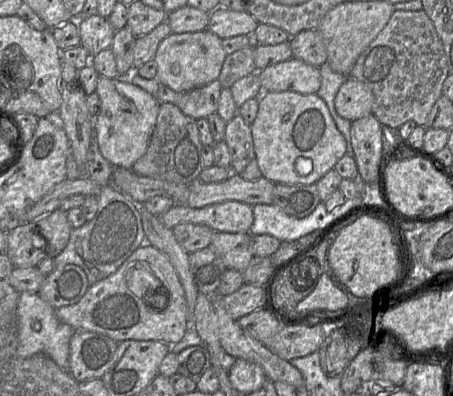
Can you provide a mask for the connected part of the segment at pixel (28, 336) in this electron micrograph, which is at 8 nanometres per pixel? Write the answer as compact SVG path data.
M24 291L19 294L17 317L17 354L22 358L28 358L42 353L48 355L63 370L69 371L70 340L75 330L57 318L55 309L38 293Z

